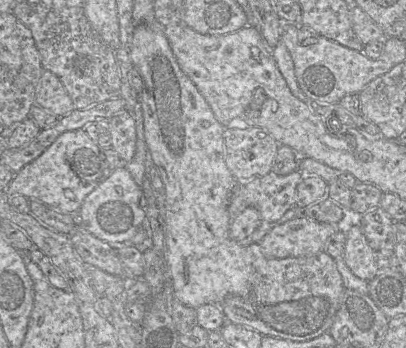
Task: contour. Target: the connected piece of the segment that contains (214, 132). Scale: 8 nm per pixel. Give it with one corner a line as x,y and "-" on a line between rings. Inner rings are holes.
157,24
137,25
134,27
130,45
129,55
135,67
143,80
143,90
140,93
140,103
143,115
144,139
150,153
150,161
158,169
159,175
165,187
165,250
163,260
167,269
167,278
171,279
173,284
174,296
178,301
187,307
198,308
207,303
220,303
228,295
247,296
255,285
255,269
252,263
252,257
246,246
233,241
229,237
229,225
232,218
228,212
228,206
236,185
236,179
230,173
225,162
224,130
225,127
215,118
211,108
199,93
192,81
182,71
172,52
169,41
163,33
163,28

